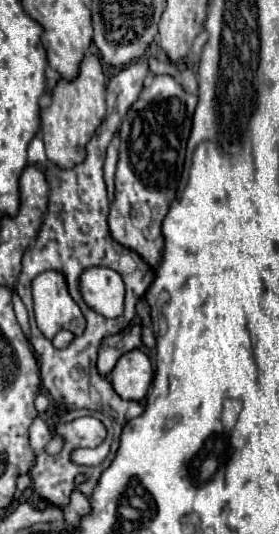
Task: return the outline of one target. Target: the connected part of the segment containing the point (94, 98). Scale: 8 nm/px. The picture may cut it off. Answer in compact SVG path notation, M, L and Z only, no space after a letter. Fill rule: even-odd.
M85 55L75 79L59 79L51 105L41 111L41 131L47 159L61 169L71 169L85 159L85 145L105 115L105 75L95 55Z

